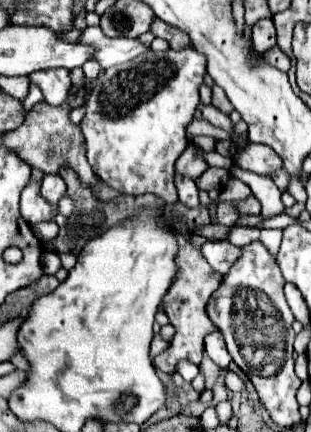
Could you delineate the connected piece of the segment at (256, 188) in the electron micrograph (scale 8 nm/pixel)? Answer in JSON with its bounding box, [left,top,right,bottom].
[232,167,284,217]

